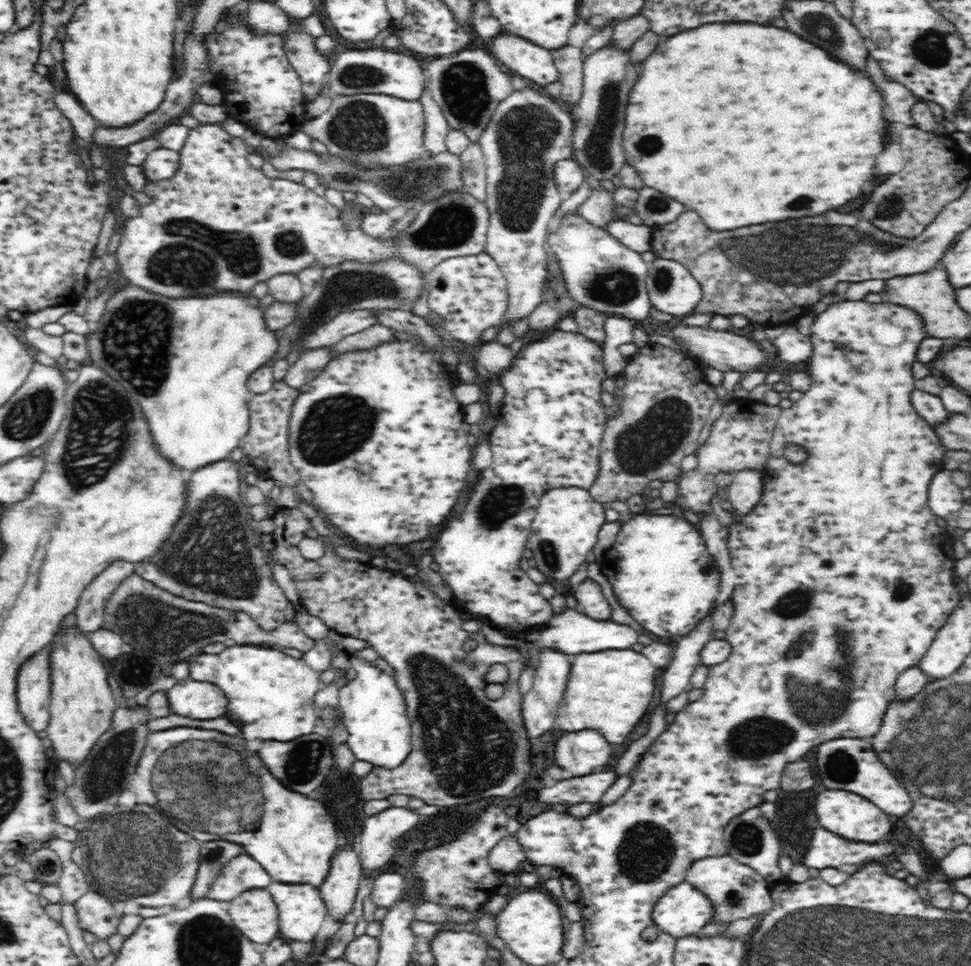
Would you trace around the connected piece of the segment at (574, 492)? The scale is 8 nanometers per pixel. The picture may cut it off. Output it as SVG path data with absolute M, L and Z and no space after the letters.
M569 486L547 490L540 497L527 538L527 546L534 554L535 566L546 577L556 580L566 580L576 574L598 542L598 532L606 522L604 510L605 507L600 501L594 500L589 489Z

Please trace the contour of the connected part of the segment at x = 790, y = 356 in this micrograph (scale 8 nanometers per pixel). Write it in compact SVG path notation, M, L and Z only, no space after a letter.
M781 325L780 327L766 328L766 338L777 349L782 362L790 364L800 364L812 358L814 348L810 337L802 336L796 328L790 325Z

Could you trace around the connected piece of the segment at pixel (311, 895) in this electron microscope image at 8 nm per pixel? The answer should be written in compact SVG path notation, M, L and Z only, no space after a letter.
M273 882L267 891L277 906L279 937L289 943L314 943L327 914L319 889Z

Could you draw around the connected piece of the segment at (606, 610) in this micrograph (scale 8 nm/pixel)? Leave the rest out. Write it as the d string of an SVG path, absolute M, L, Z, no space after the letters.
M590 578L582 581L574 593L575 598L578 598L580 606L584 608L584 614L598 621L608 621L612 618L610 612L610 604L602 594L600 584Z

